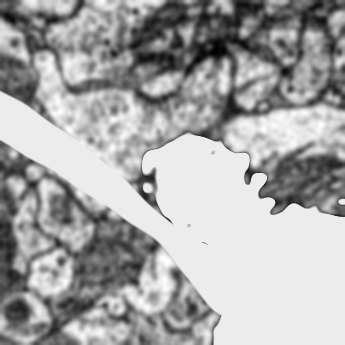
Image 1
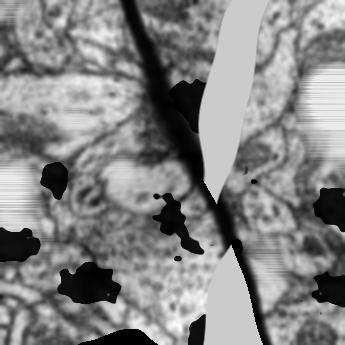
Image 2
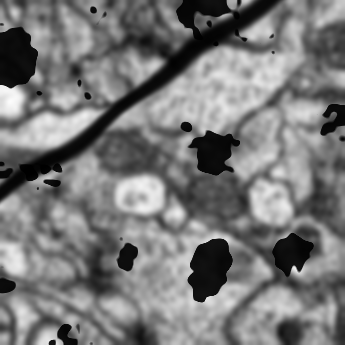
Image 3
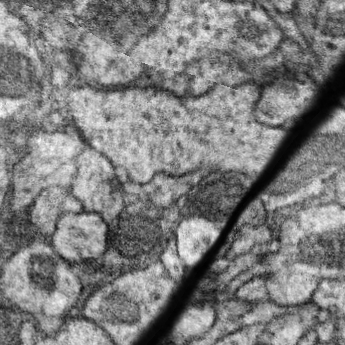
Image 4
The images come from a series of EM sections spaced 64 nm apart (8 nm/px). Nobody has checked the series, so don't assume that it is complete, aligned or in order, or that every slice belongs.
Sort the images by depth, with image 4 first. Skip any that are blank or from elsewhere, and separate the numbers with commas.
4, 3, 1, 2

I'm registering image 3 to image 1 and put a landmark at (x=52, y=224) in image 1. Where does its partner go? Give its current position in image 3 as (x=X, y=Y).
(x=267, y=151)

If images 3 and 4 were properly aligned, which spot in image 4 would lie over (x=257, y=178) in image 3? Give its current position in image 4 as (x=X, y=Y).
(x=94, y=213)

